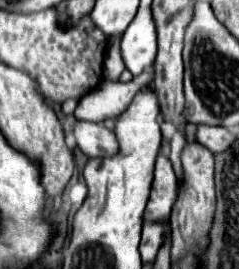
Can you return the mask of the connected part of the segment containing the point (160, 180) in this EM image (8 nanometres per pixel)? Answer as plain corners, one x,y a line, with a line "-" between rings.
159,156
153,172
153,184
151,184
151,196
143,214
143,220
147,222
167,222
173,210
173,204
177,200
177,178
171,168
169,158

